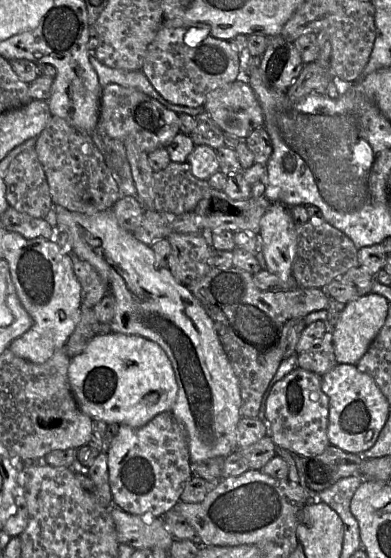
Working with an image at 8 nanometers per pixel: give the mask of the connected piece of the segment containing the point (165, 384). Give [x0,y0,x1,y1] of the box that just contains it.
[68,332,178,428]

